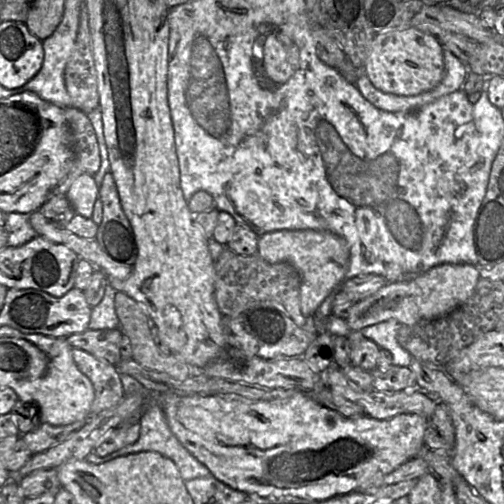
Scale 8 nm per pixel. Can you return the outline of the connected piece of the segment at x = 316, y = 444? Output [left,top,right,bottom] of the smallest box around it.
[147,391,428,500]

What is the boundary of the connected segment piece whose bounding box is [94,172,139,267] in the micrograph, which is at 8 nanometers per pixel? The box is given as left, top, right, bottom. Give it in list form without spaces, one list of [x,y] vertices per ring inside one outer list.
[[[110,172],[100,184],[98,199],[103,210],[94,240],[112,265],[132,267],[138,257],[139,246]]]

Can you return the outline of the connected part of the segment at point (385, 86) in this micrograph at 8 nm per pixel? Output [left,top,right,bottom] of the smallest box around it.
[364,27,445,96]

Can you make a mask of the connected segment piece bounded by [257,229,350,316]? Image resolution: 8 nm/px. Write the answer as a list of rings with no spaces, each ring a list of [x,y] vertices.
[[[282,229],[266,233],[259,238],[257,254],[270,264],[286,262],[298,270],[301,276],[300,305],[304,316],[313,316],[323,301],[346,280],[350,260],[349,247],[341,237],[313,229]]]

